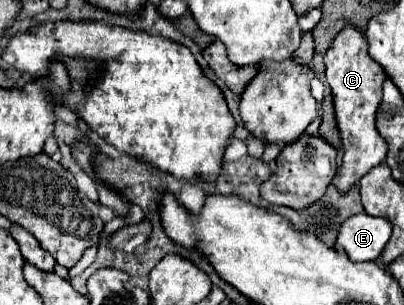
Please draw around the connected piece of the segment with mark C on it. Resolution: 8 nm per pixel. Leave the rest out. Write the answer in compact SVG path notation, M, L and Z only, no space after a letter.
M346 27L338 33L332 47L324 55L324 63L326 63L326 81L332 89L332 99L336 109L336 125L344 147L342 167L338 169L332 185L338 191L348 193L348 189L358 185L358 181L372 167L384 163L386 157L386 145L382 137L376 133L376 121L374 121L380 103L380 89L382 83L386 81L386 75L384 69L380 69L378 63L368 55L368 43L364 33L352 27Z

